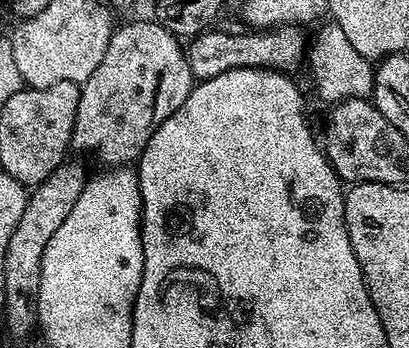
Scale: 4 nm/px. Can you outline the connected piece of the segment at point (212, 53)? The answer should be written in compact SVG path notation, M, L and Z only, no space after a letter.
M296 24L270 27L267 30L245 30L246 32L216 32L209 30L187 45L186 55L193 77L197 81L218 78L226 70L239 68L271 68L285 74L295 73L295 68L305 63L306 40L304 44L303 27Z

